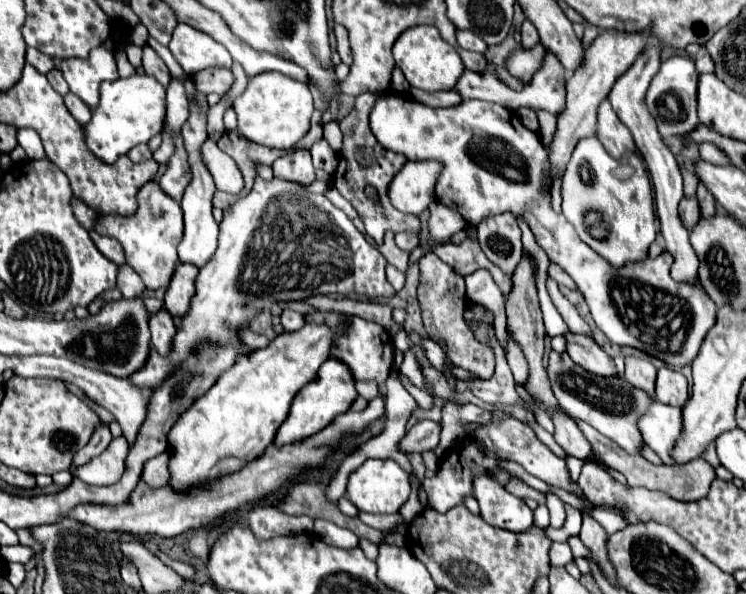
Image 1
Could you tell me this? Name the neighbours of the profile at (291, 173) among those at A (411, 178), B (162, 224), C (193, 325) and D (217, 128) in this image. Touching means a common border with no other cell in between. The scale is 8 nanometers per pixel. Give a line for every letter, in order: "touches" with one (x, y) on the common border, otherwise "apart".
A: apart
B: apart
C: touches (290, 181)
D: apart

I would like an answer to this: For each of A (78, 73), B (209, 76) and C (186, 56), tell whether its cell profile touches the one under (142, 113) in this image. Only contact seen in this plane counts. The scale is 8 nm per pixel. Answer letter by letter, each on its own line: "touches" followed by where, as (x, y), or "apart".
A: touches (99, 93)
B: apart
C: apart

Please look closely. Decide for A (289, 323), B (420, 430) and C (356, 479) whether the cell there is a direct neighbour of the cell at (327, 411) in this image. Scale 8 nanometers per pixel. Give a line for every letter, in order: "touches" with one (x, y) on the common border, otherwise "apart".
A: apart
B: apart
C: apart

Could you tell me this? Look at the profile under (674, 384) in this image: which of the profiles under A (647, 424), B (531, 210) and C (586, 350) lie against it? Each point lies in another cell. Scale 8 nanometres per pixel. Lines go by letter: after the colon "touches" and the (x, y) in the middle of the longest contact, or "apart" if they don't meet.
A: touches (667, 404)
B: touches (672, 367)
C: apart

